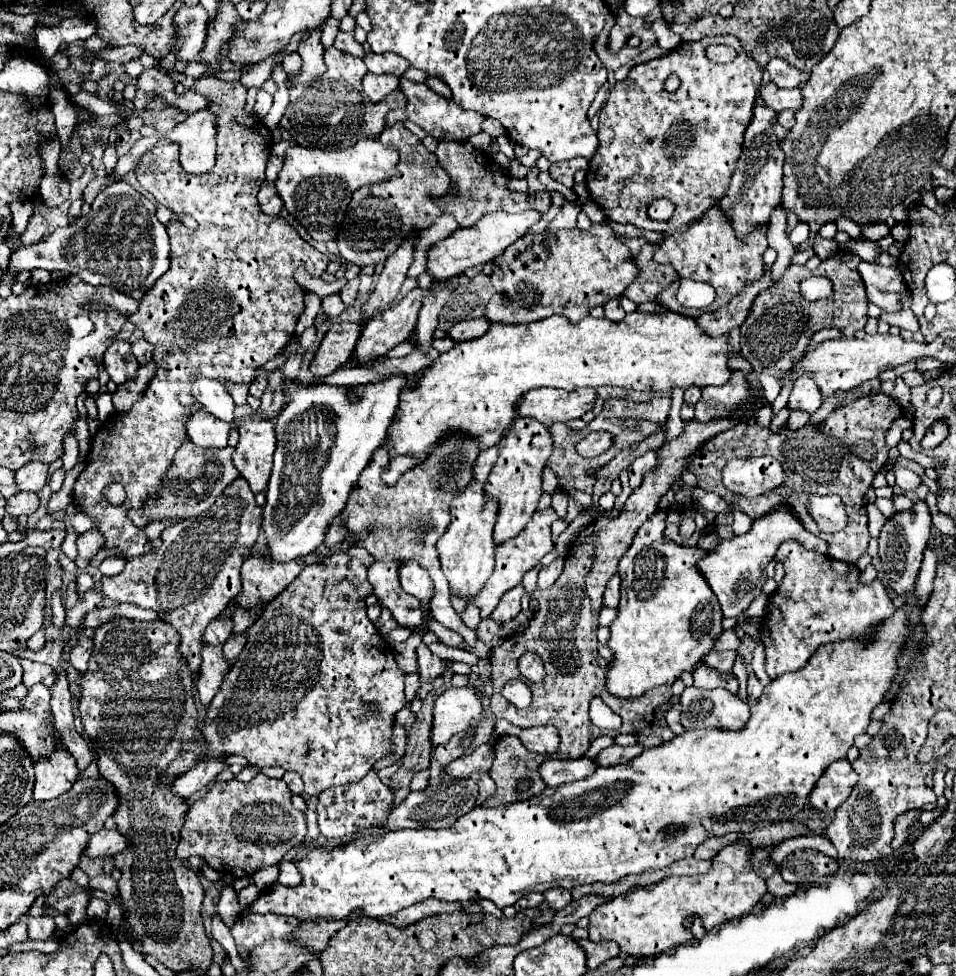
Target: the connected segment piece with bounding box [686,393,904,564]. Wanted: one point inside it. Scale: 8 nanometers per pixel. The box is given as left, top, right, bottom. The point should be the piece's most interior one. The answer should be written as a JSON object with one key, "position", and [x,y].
{"position":[841,456]}

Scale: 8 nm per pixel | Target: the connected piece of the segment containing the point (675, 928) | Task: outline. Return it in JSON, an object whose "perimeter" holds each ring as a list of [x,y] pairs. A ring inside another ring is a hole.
{"perimeter":[[[738,840],[730,846],[726,846],[712,864],[712,870],[704,876],[696,876],[696,878],[680,878],[680,876],[670,876],[660,880],[658,884],[650,884],[644,888],[632,888],[628,894],[616,896],[612,898],[612,902],[608,902],[608,906],[598,906],[588,918],[588,938],[592,942],[602,942],[602,940],[614,940],[618,942],[620,950],[624,954],[630,954],[634,958],[644,958],[644,956],[656,956],[668,948],[676,948],[680,944],[688,944],[694,940],[692,934],[692,922],[696,918],[702,920],[704,930],[712,930],[724,922],[730,922],[734,918],[740,918],[744,914],[748,914],[752,910],[754,904],[758,904],[758,900],[766,894],[766,884],[762,878],[756,876],[756,872],[750,868],[750,856],[752,850],[748,850],[748,844]]]}

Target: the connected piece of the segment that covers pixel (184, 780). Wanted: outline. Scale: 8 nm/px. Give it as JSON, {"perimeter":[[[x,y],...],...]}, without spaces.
{"perimeter":[[[208,758],[208,762],[200,762],[200,766],[192,768],[188,774],[180,776],[172,784],[172,794],[180,798],[192,798],[196,792],[200,792],[204,786],[208,786],[216,774],[220,774],[226,768],[224,758]]]}

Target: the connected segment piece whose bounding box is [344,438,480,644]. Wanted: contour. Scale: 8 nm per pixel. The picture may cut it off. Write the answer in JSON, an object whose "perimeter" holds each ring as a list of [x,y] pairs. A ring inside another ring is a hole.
{"perimeter":[[[448,438],[442,442],[436,452],[428,456],[428,460],[412,470],[408,470],[396,486],[386,486],[380,480],[380,474],[388,468],[388,452],[386,446],[380,446],[374,452],[372,462],[364,468],[358,478],[356,488],[352,490],[348,504],[344,508],[344,520],[350,532],[366,532],[366,540],[360,544],[376,558],[376,560],[408,560],[416,558],[434,580],[436,594],[430,600],[432,618],[442,626],[458,632],[466,642],[476,642],[476,632],[470,630],[462,618],[454,612],[450,604],[450,586],[446,576],[440,570],[440,560],[436,552],[436,542],[448,528],[448,498],[458,494],[472,482],[472,464],[478,458],[476,442],[472,438]]]}

